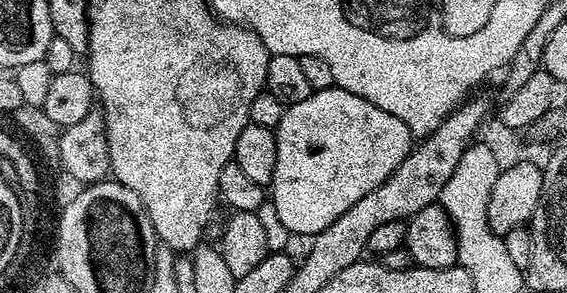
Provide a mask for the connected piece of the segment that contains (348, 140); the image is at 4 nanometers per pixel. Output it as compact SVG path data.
M336 85L314 91L307 101L299 101L286 107L283 121L276 127L277 160L275 161L275 177L271 184L271 207L277 219L293 235L318 235L331 221L335 221L342 213L347 213L359 197L367 197L371 189L379 189L395 169L409 156L415 146L415 137L399 121L399 117L391 117L387 109L359 97L355 93L345 91Z

